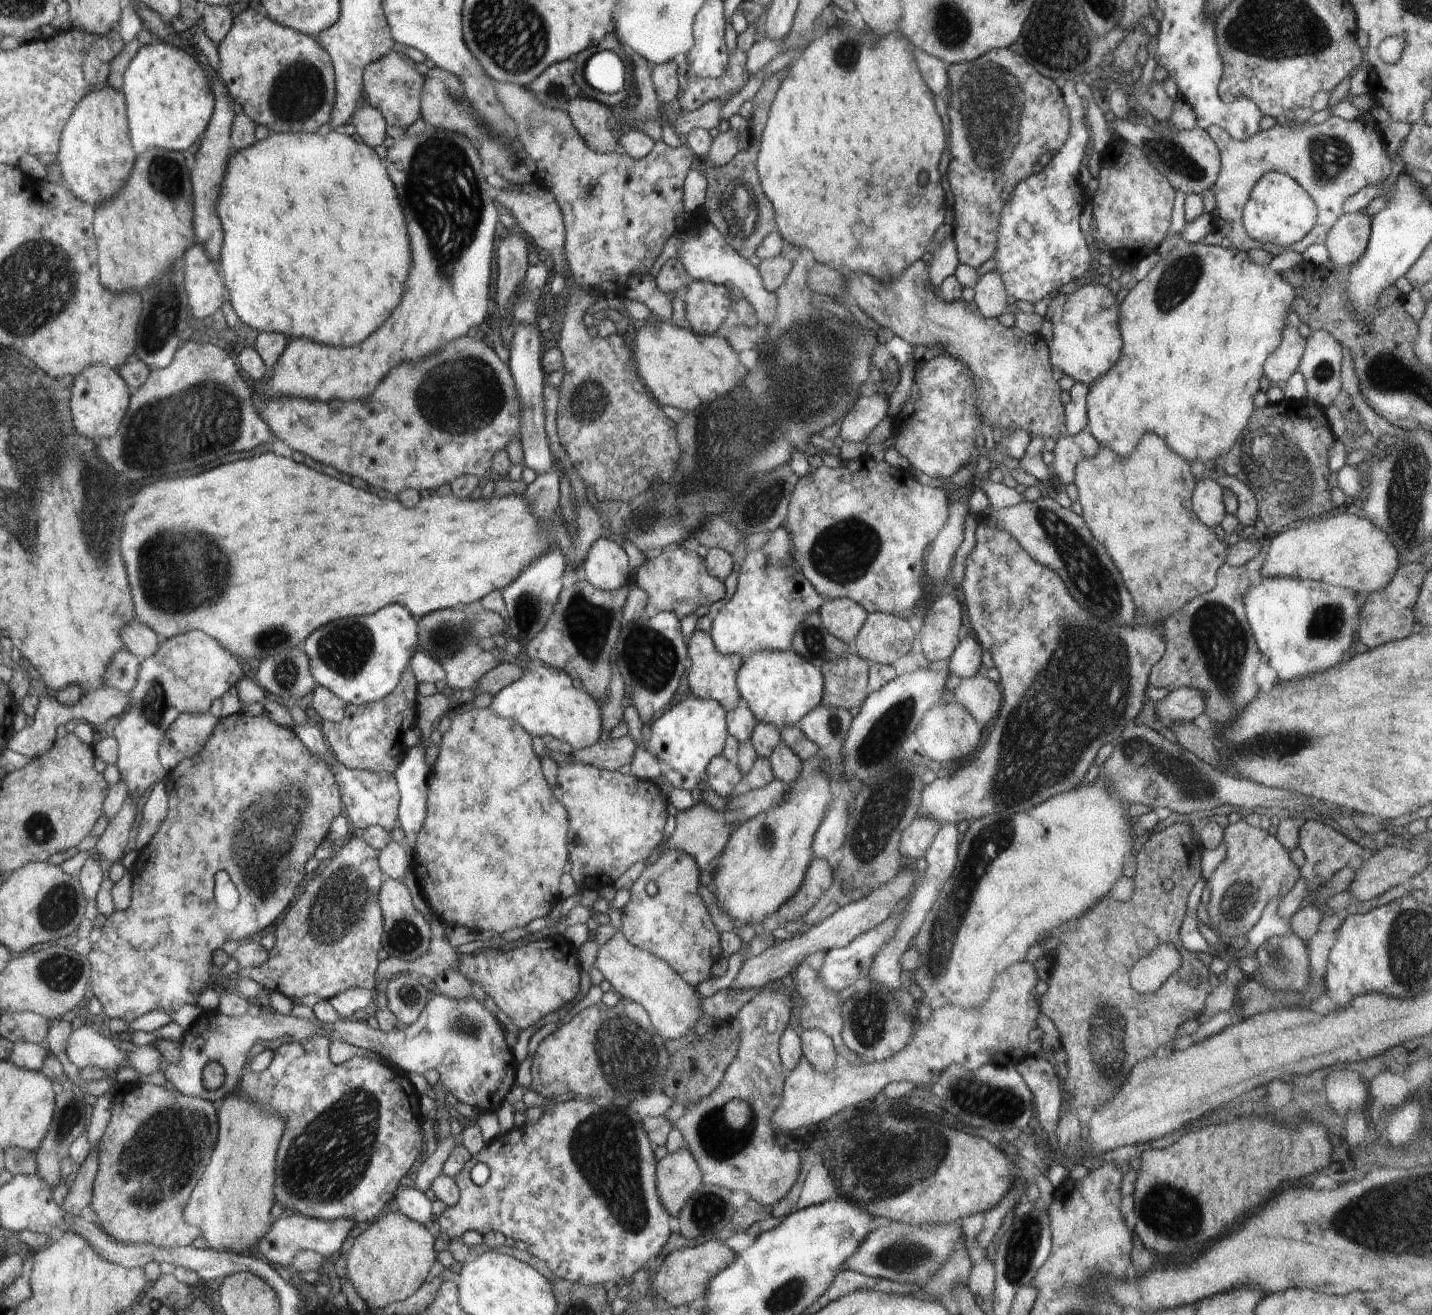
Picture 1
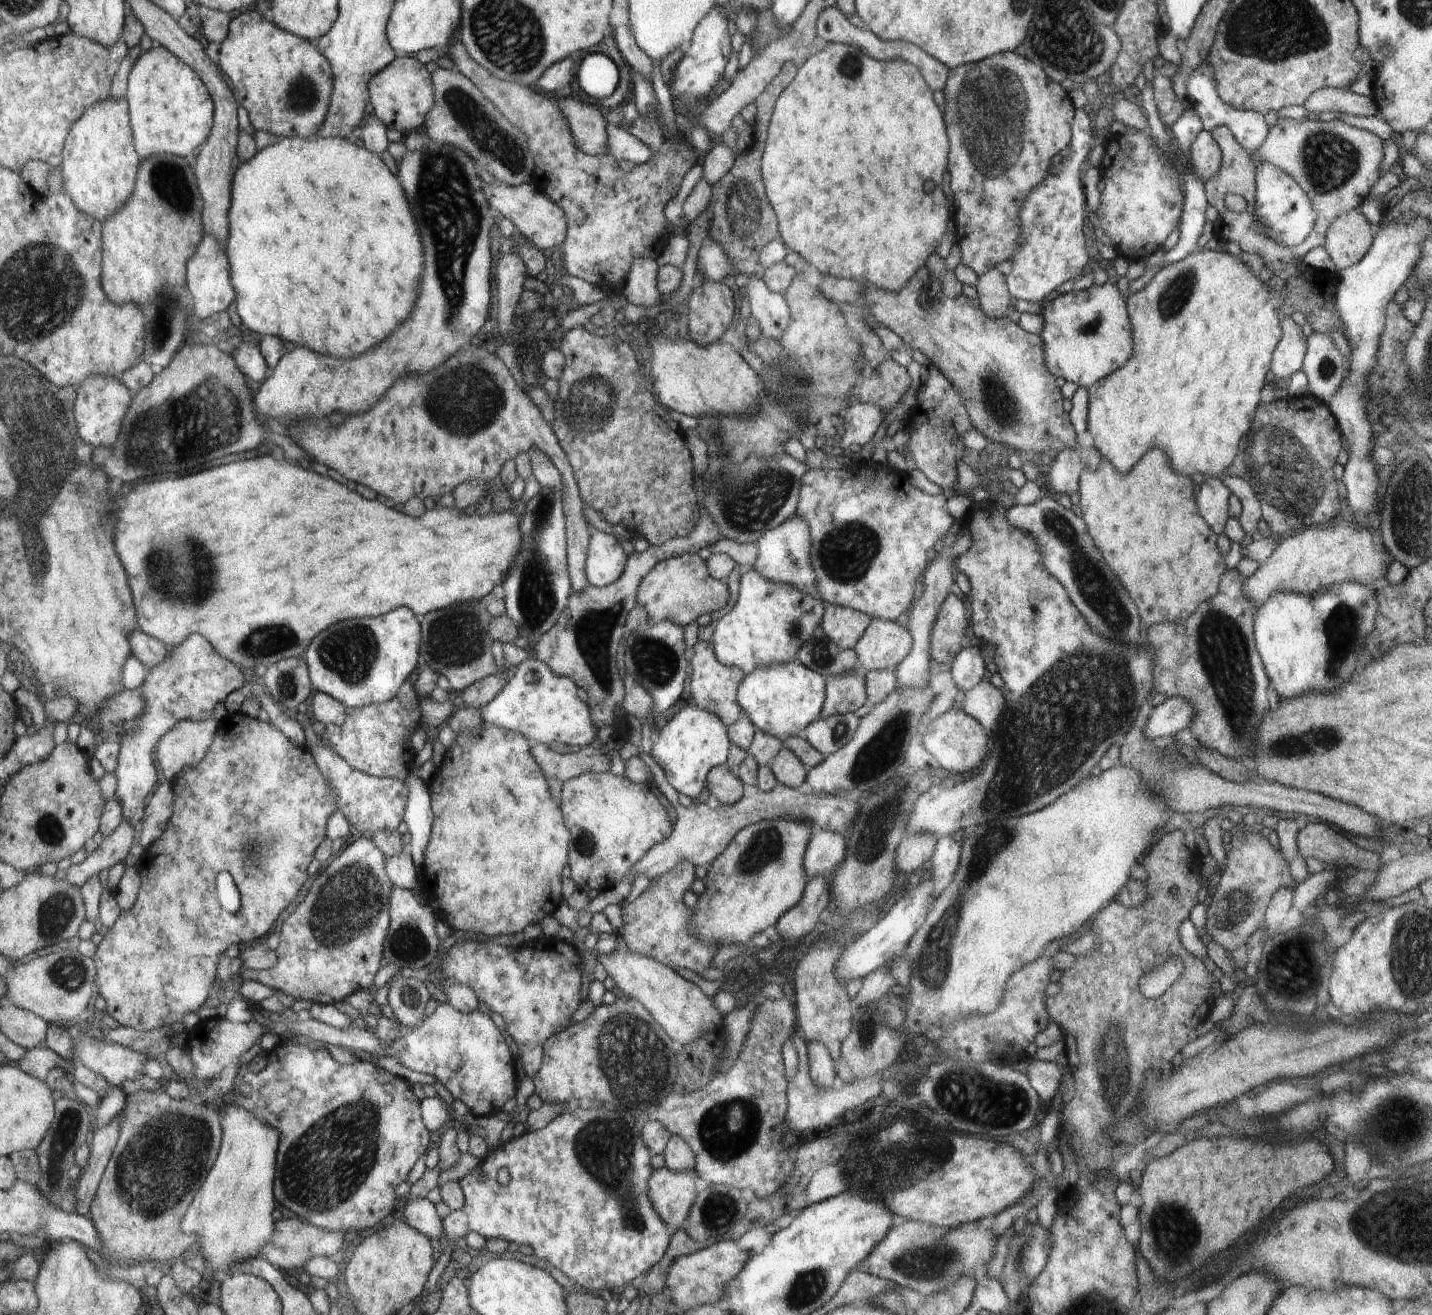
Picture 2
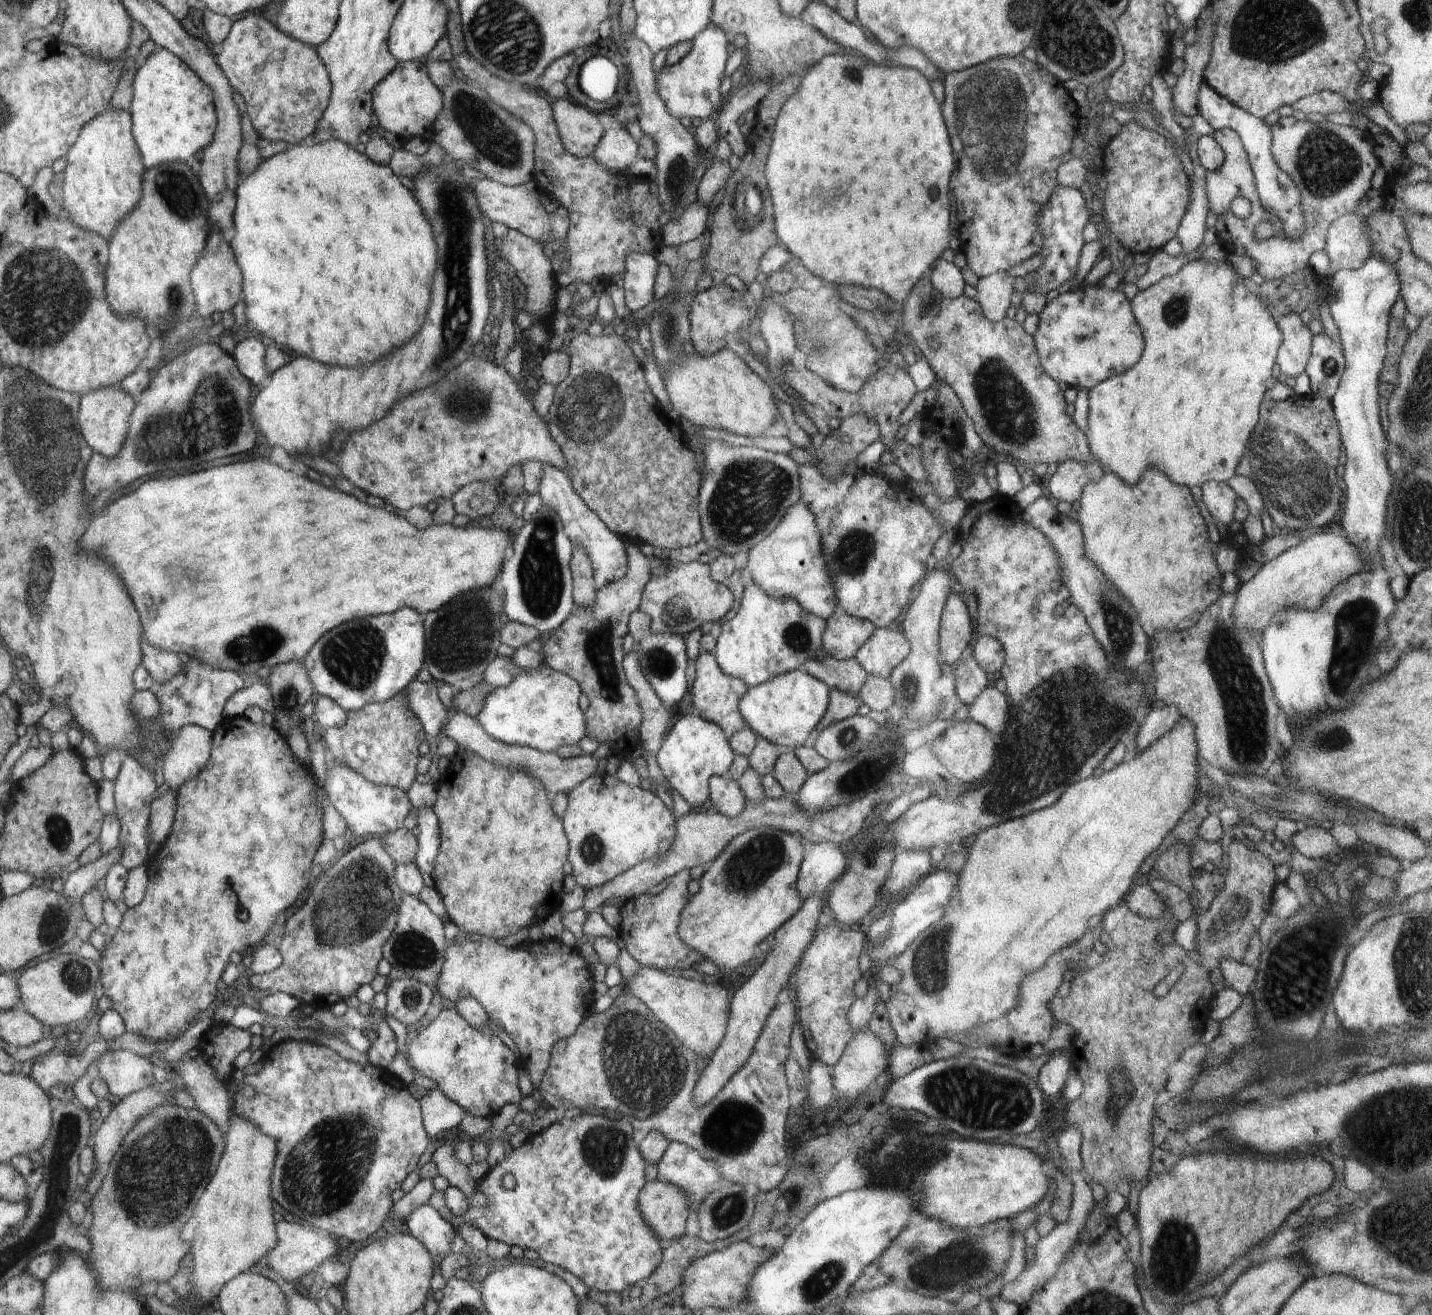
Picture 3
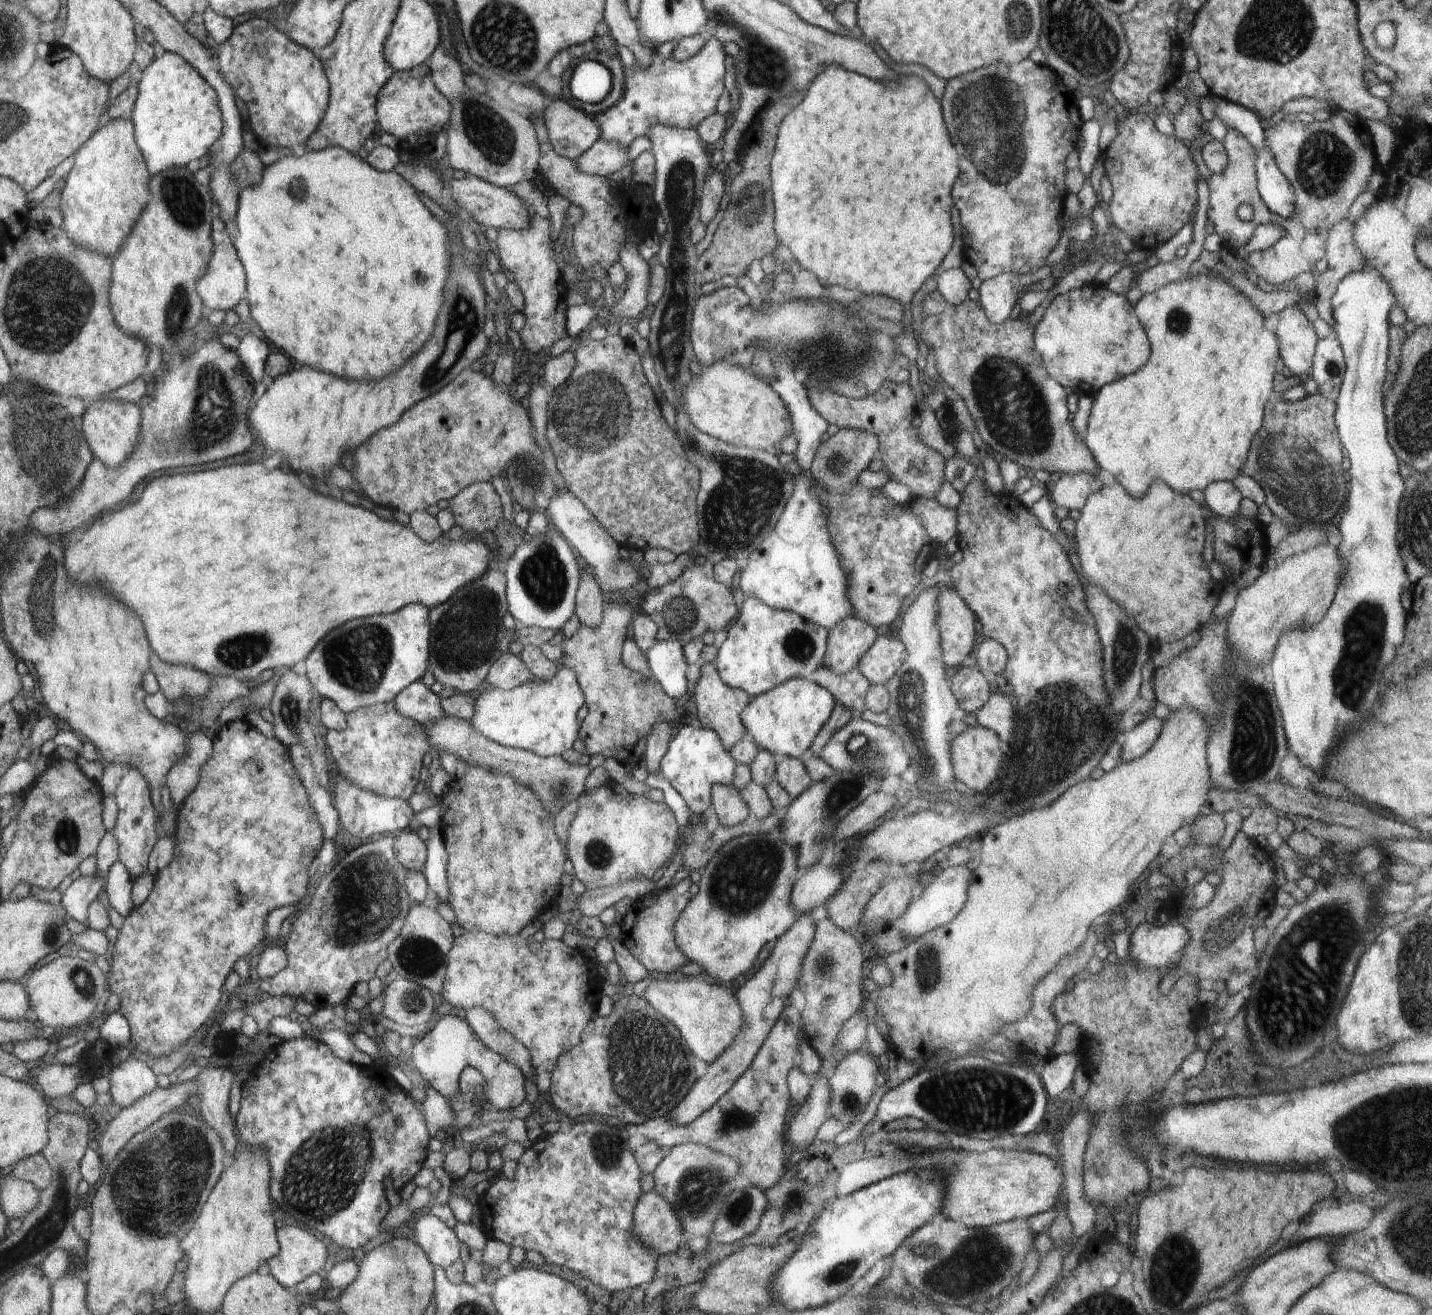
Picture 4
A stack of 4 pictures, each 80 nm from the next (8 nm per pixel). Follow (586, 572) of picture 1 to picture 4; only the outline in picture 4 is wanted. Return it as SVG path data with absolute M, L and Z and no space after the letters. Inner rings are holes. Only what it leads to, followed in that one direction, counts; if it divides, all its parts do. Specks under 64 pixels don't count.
M558 490L556 496L550 501L546 513L563 534L569 546L576 548L590 568L596 570L598 584L602 591L622 591L623 589L630 589L639 582L639 572L629 562L621 559L619 544L607 529L595 519L595 516L579 497L574 496L570 491L562 493Z

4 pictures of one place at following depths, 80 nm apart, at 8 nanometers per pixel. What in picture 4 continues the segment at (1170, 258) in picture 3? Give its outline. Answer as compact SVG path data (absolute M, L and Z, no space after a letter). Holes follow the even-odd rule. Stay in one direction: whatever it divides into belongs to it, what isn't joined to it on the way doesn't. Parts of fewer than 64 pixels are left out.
M1199 175L1198 186L1196 186L1197 203L1192 216L1193 239L1186 247L1187 253L1184 257L1176 258L1172 262L1159 262L1153 268L1139 269L1136 276L1137 287L1143 295L1150 294L1170 283L1181 281L1197 264L1198 256L1203 251L1204 241L1207 237L1204 227L1208 222L1207 210L1210 195L1209 185L1204 181L1202 175Z

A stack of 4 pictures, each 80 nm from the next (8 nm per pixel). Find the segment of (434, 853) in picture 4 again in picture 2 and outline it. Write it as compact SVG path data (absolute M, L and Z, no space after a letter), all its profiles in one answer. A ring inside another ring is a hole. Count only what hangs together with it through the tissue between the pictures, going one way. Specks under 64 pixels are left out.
M409 777L406 784L409 793L403 820L406 821L407 831L410 833L407 849L413 858L416 872L420 873L424 864L424 848L428 846L428 840L432 834L434 813L428 783L422 779Z

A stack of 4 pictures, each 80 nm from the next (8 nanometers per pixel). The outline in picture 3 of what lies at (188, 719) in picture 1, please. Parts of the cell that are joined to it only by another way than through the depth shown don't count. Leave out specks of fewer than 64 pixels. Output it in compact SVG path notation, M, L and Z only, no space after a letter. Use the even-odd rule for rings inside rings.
M184 725L176 734L171 734L171 740L163 755L164 780L174 791L188 781L196 780L203 771L211 755L213 732L198 725Z

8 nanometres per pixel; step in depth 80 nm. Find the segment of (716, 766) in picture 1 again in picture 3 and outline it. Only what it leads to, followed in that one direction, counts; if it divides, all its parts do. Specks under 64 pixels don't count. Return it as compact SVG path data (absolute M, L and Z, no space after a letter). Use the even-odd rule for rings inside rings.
M730 776L710 780L710 799L718 813L727 817L740 816L747 806L745 794Z

